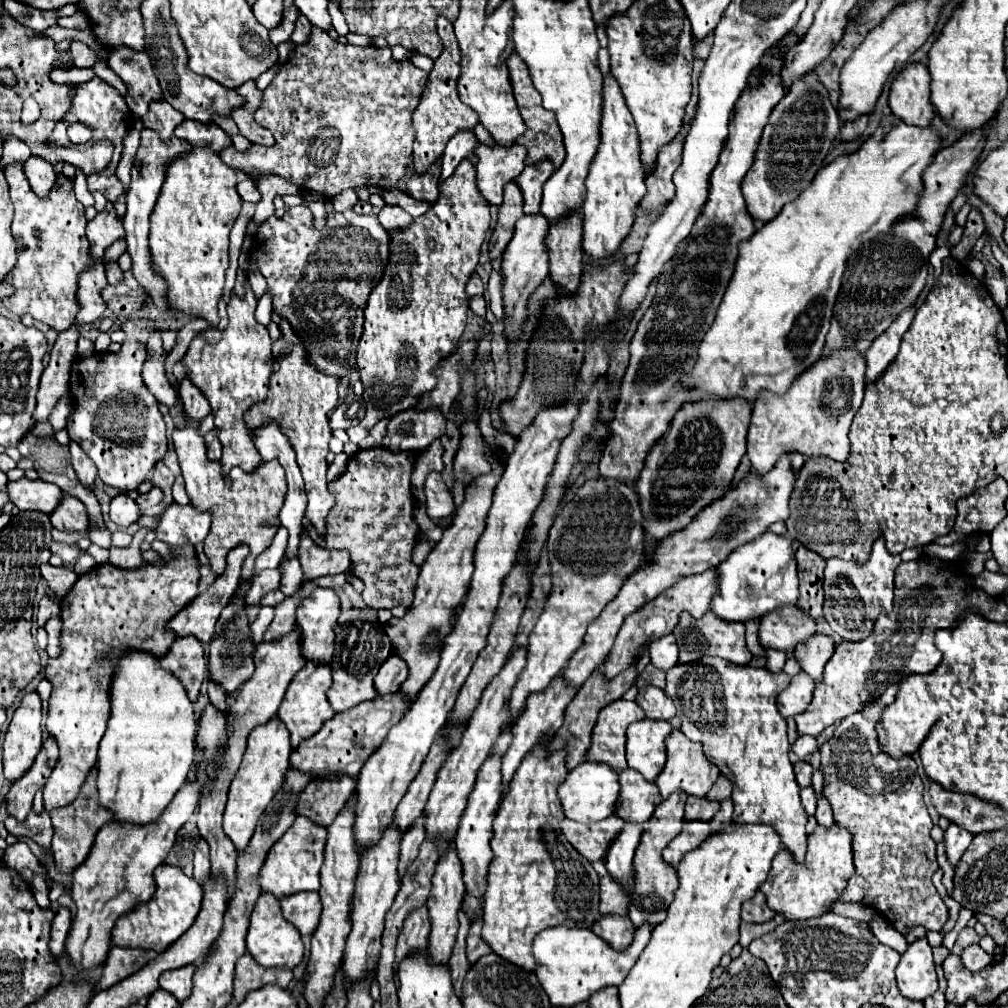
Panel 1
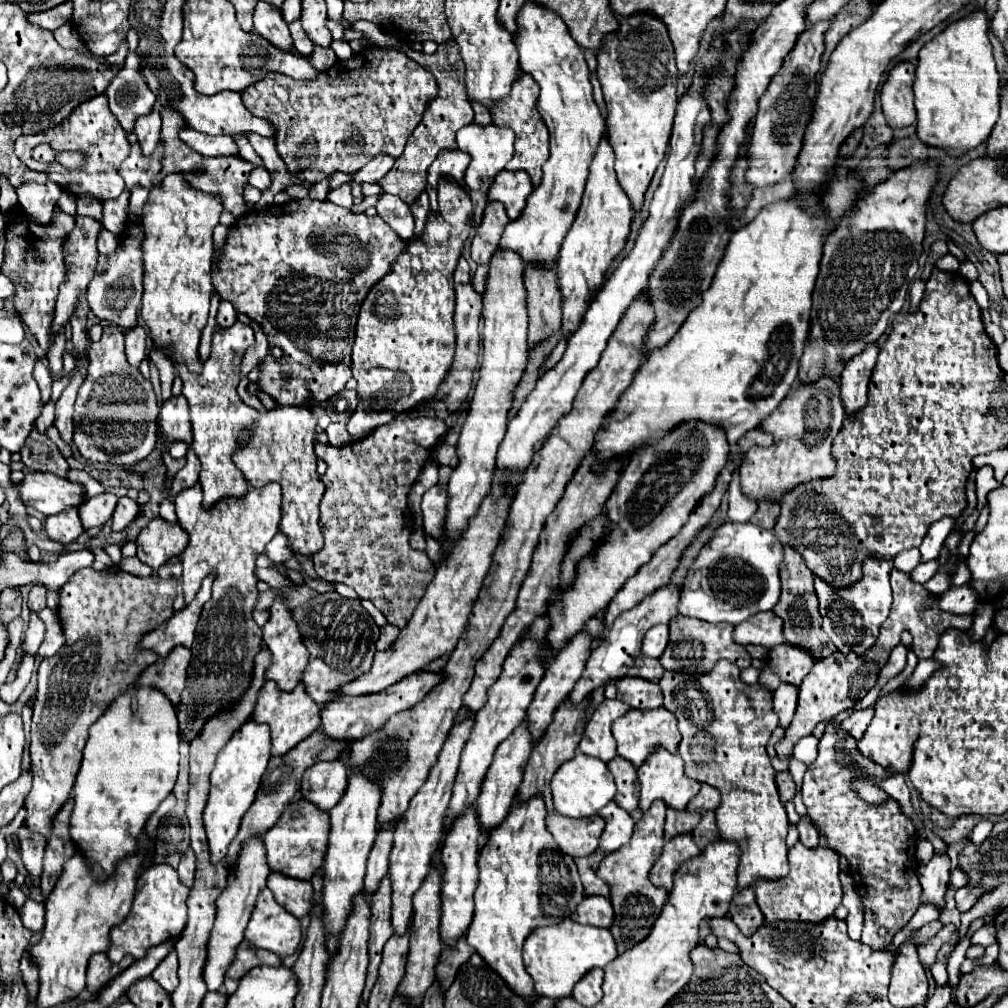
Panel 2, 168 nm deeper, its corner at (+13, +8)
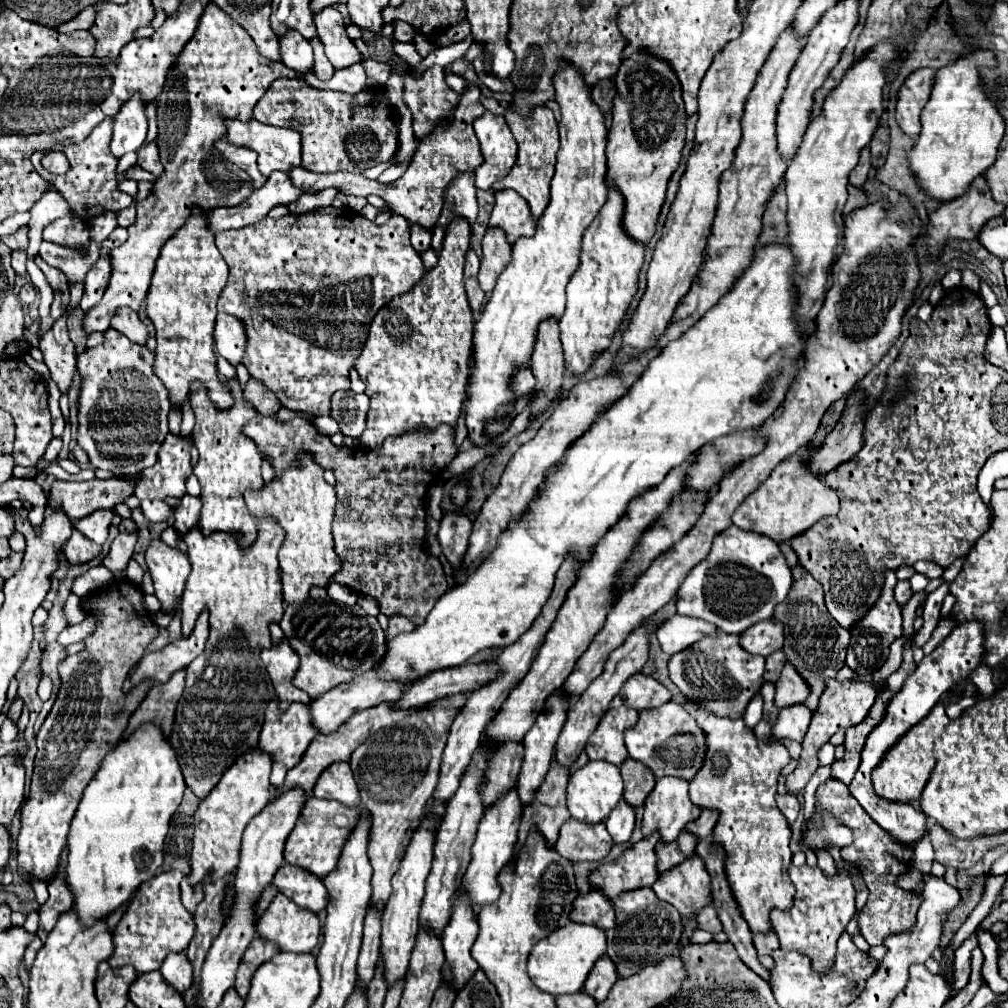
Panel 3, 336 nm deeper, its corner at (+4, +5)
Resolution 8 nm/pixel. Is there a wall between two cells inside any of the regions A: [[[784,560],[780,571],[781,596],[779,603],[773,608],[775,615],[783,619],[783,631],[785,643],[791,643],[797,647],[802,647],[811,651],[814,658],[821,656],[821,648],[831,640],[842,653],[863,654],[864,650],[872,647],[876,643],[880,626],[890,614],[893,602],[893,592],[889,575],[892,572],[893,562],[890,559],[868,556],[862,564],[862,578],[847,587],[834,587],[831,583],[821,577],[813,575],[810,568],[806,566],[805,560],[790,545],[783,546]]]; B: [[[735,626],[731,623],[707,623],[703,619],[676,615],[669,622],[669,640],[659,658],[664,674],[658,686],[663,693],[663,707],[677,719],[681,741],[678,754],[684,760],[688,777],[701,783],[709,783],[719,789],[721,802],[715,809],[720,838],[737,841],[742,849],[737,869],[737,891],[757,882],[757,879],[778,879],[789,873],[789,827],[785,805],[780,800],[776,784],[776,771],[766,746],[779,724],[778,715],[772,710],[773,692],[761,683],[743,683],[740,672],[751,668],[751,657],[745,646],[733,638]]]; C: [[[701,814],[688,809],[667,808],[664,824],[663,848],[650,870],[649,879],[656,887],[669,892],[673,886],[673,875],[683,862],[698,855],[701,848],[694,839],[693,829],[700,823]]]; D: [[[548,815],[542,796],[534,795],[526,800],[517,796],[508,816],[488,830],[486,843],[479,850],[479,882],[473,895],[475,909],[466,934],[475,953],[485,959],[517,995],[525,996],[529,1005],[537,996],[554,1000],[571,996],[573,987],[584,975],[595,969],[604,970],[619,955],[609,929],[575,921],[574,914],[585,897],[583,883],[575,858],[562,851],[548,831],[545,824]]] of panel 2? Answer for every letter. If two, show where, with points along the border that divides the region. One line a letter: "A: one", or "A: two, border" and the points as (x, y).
A: two, border (814, 575), (813, 589), (818, 600), (821, 628), (829, 639)
B: two, border (664, 670), (682, 668), (688, 671), (706, 671), (720, 658), (729, 659), (740, 670)
C: two, border (692, 832), (683, 831), (665, 840)
D: two, border (573, 918), (537, 926), (523, 940), (523, 965), (537, 995)

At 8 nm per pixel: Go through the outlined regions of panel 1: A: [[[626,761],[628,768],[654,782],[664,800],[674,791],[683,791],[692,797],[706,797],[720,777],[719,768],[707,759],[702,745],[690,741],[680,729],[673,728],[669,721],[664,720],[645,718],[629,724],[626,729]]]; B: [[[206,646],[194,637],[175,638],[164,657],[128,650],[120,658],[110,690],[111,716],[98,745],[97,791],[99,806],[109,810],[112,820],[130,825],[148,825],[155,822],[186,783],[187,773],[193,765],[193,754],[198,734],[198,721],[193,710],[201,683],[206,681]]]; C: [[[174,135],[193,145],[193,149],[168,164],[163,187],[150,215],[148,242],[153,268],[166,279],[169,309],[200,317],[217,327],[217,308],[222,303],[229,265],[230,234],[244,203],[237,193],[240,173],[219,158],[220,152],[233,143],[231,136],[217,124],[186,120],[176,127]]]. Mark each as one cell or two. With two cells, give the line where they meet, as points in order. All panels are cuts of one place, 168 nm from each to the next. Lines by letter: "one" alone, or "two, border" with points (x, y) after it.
A: two, border (674, 728), (664, 739), (665, 761), (654, 781)
B: two, border (159, 658), (159, 665), (168, 670), (178, 680), (192, 702)
C: two, border (193, 148), (195, 146), (206, 146), (218, 155)

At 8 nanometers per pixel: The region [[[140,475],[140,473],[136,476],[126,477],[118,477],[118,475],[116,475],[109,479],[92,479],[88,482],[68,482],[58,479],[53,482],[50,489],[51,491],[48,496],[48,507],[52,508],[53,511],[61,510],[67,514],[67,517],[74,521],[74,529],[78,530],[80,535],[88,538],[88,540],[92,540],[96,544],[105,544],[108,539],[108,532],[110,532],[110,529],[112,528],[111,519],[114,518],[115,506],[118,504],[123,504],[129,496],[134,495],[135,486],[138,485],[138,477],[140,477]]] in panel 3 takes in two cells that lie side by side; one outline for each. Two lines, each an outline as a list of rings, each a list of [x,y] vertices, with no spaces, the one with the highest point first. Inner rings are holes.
[[[138,473],[136,476],[126,477],[118,477],[118,475],[116,475],[109,479],[92,479],[88,482],[68,482],[58,479],[53,482],[50,489],[51,491],[50,495],[48,496],[48,507],[52,508],[53,511],[63,511],[72,521],[79,520],[80,518],[86,518],[88,514],[96,513],[98,510],[108,510],[109,512],[114,512],[115,506],[118,504],[123,504],[127,498],[129,498],[129,496],[134,495],[135,486],[138,485],[138,477],[140,477],[140,475],[140,473]]]
[[[98,510],[96,513],[88,514],[86,518],[74,521],[74,529],[88,540],[102,545],[108,539],[108,532],[112,528],[112,518],[114,518],[114,512]]]

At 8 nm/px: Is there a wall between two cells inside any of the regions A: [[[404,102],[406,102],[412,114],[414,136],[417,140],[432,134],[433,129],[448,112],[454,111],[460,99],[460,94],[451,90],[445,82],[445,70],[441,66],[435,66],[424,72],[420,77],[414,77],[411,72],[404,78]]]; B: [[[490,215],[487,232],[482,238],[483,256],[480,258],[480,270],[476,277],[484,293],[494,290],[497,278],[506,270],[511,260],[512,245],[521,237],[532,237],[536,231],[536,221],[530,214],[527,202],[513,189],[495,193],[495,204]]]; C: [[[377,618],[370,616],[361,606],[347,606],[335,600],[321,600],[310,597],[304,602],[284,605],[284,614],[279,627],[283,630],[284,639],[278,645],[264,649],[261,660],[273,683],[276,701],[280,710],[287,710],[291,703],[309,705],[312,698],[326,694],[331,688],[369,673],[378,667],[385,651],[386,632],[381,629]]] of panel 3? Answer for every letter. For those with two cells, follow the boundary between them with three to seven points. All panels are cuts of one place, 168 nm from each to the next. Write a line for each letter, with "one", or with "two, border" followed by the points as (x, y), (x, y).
A: one
B: two, border (487, 228), (498, 228), (503, 233), (506, 241), (511, 245)
C: two, border (284, 638), (299, 660), (291, 682), (311, 698)

